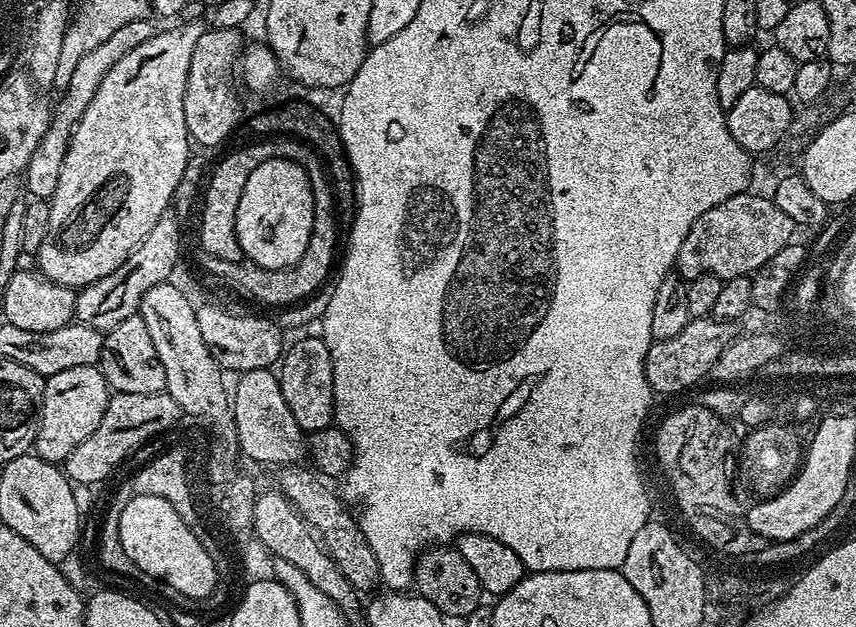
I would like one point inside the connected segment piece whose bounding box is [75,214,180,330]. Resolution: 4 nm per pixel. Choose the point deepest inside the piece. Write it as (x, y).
(103, 304)

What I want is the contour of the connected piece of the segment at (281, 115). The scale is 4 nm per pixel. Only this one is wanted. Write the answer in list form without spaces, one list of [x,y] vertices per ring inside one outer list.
[[[288,100],[277,108],[268,108],[265,112],[256,112],[252,117],[247,117],[246,128],[253,132],[256,138],[292,137],[308,144],[323,160],[327,169],[327,176],[331,181],[338,209],[338,224],[341,229],[351,229],[356,217],[356,177],[352,174],[352,163],[344,149],[344,143],[340,137],[340,129],[337,121],[332,120],[320,108],[307,104],[304,100]]]

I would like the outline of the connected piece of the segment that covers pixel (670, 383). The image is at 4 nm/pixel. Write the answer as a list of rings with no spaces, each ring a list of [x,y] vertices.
[[[693,318],[686,327],[678,330],[674,338],[652,343],[648,347],[644,369],[653,393],[684,392],[694,387],[703,376],[707,377],[714,362],[718,362],[722,350],[726,350],[728,343],[734,339],[731,326],[724,323],[728,322],[720,318]]]

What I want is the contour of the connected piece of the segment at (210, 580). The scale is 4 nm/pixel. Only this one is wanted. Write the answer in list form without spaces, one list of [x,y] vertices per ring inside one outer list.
[[[135,494],[129,497],[124,500],[122,518],[118,518],[118,538],[122,538],[122,550],[126,550],[130,562],[161,584],[174,586],[178,594],[186,594],[191,600],[209,596],[217,579],[215,564],[190,526],[182,522],[178,510],[174,510],[166,498]]]

